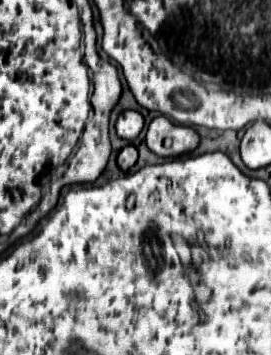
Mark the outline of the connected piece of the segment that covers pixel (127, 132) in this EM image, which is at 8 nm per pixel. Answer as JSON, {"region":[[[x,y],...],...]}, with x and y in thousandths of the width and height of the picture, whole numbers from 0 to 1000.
{"region":[[[469,310],[432,332],[432,377],[454,394],[498,394],[513,383],[513,372],[528,366],[528,327],[498,310]]]}

